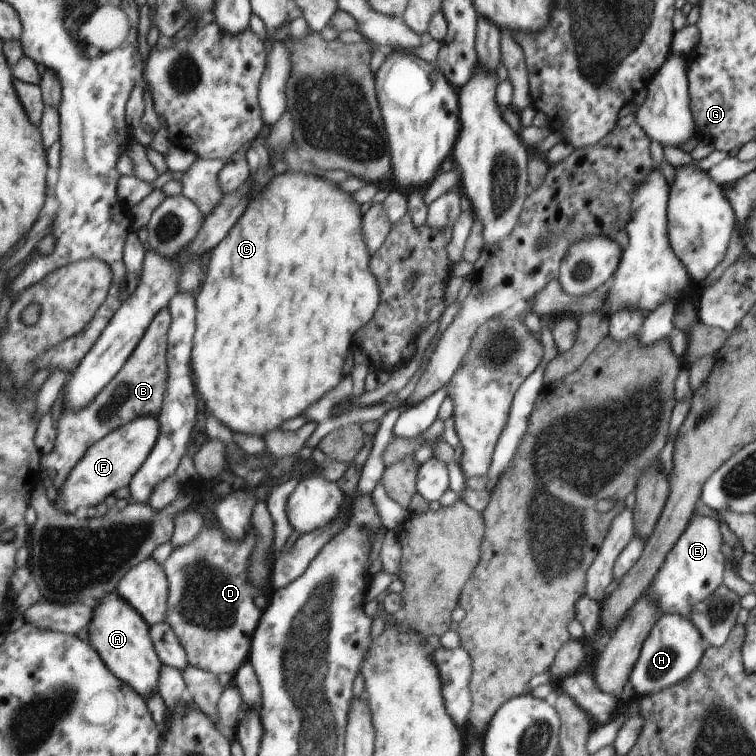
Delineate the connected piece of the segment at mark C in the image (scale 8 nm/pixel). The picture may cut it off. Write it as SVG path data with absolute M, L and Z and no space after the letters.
M275 171L269 182L254 196L228 233L208 253L205 260L205 280L196 296L197 330L194 338L192 367L196 376L198 392L204 399L205 408L219 420L225 422L233 432L263 432L277 428L283 420L301 415L304 408L321 398L339 382L339 370L345 350L351 342L351 334L357 333L367 324L378 305L379 287L369 266L369 256L361 236L361 214L359 206L347 192L341 192L333 182L305 174L303 171Z

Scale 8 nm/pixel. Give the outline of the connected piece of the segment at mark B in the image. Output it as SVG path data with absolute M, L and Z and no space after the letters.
M169 307L159 311L147 329L145 336L125 361L122 369L109 381L109 384L81 410L61 410L56 424L55 450L43 456L43 464L53 464L56 476L51 492L59 492L75 470L76 464L89 449L103 440L120 426L128 425L140 417L159 417L168 396L170 383L168 367L168 334L172 328L172 311Z

